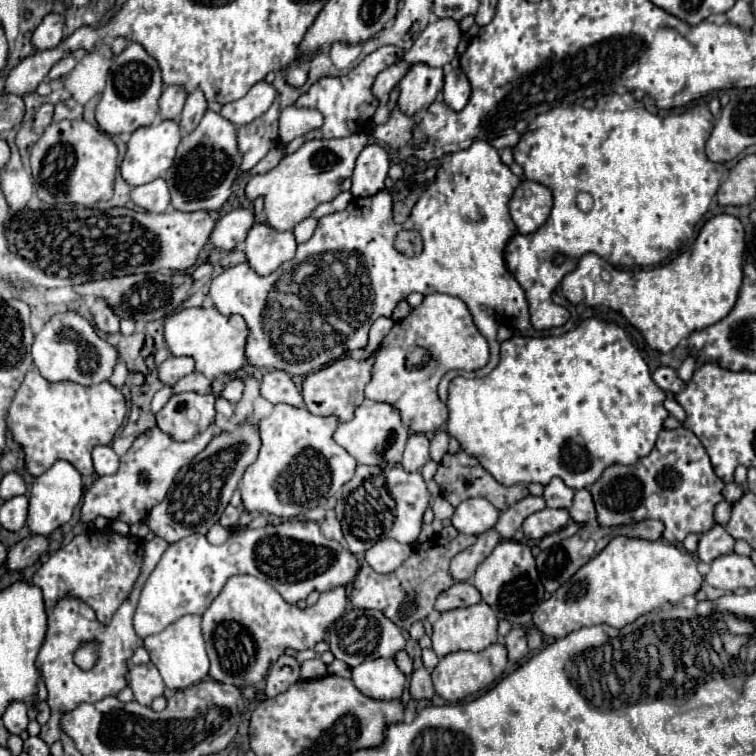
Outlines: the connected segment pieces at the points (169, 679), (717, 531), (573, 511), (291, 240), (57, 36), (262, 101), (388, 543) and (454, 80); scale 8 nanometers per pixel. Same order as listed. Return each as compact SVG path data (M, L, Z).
M188 614L188 616L182 616L178 622L170 624L168 628L164 628L162 632L144 638L144 648L150 654L150 662L160 670L170 690L184 690L188 686L202 682L208 676L210 660L206 654L206 644L202 638L200 622L202 622L200 616Z
M714 526L714 530L708 530L706 534L700 536L698 542L698 558L702 562L712 562L718 556L730 554L734 552L734 538L722 528L722 526Z
M582 488L576 492L574 504L570 508L570 516L574 522L582 522L582 524L590 524L596 520L594 502L592 502L592 494L588 488Z
M266 222L254 224L244 242L244 252L248 256L250 266L266 276L272 274L280 264L288 262L296 254L296 238L294 232L278 232Z
M48 14L38 24L38 28L32 34L32 44L36 50L48 50L60 44L64 38L64 16L62 14Z
M262 80L262 82L254 84L244 98L224 104L220 114L224 118L228 118L230 122L234 122L234 126L244 126L244 124L252 122L254 118L262 116L272 106L276 96L278 96L276 88L270 82Z
M386 538L376 542L370 550L366 550L366 562L380 574L388 574L396 570L408 556L412 548L408 544L400 544L394 538Z
M452 70L444 76L444 102L452 110L462 110L472 94L470 82L462 70Z

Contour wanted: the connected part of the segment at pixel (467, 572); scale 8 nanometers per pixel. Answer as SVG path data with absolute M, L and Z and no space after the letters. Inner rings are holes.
M490 528L486 530L484 534L478 536L478 540L468 546L466 550L458 552L454 558L452 558L452 564L450 564L450 574L456 582L464 582L464 580L470 580L474 574L476 574L476 568L478 564L494 550L496 544L502 542L502 536Z

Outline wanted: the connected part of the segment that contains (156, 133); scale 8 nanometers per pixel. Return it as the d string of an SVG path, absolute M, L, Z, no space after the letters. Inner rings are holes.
M160 120L156 124L142 126L136 132L132 132L132 138L128 140L126 156L124 156L122 166L120 166L122 178L130 186L148 184L148 182L156 180L156 178L160 178L174 162L174 154L176 154L180 138L182 138L182 132L180 132L180 124L176 120Z

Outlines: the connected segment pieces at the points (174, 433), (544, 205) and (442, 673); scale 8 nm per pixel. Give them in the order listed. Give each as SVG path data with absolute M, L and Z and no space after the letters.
M198 392L174 394L166 402L166 406L156 414L158 428L176 442L190 440L192 436L204 432L214 422L216 416L214 402L216 402L214 394Z
M522 180L520 186L514 190L514 196L508 202L510 216L520 234L530 234L546 222L552 210L552 192L548 186Z
M496 642L476 654L474 652L452 652L448 656L444 656L438 662L438 666L432 670L432 682L434 682L436 694L446 698L448 702L460 702L462 698L478 694L478 692L486 690L492 682L496 682L502 676L502 672L506 670L506 664L508 664L508 650L500 642Z

